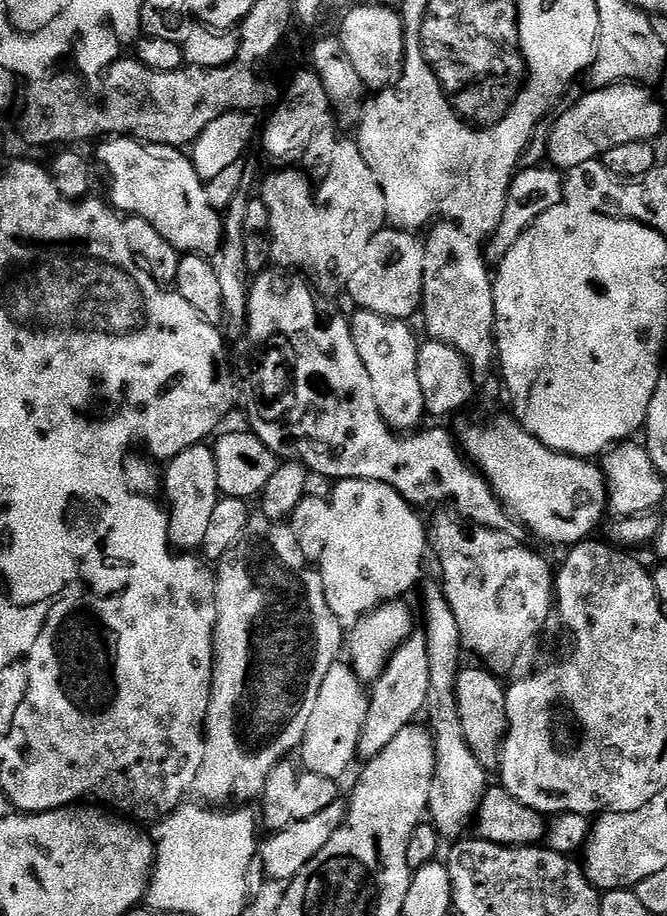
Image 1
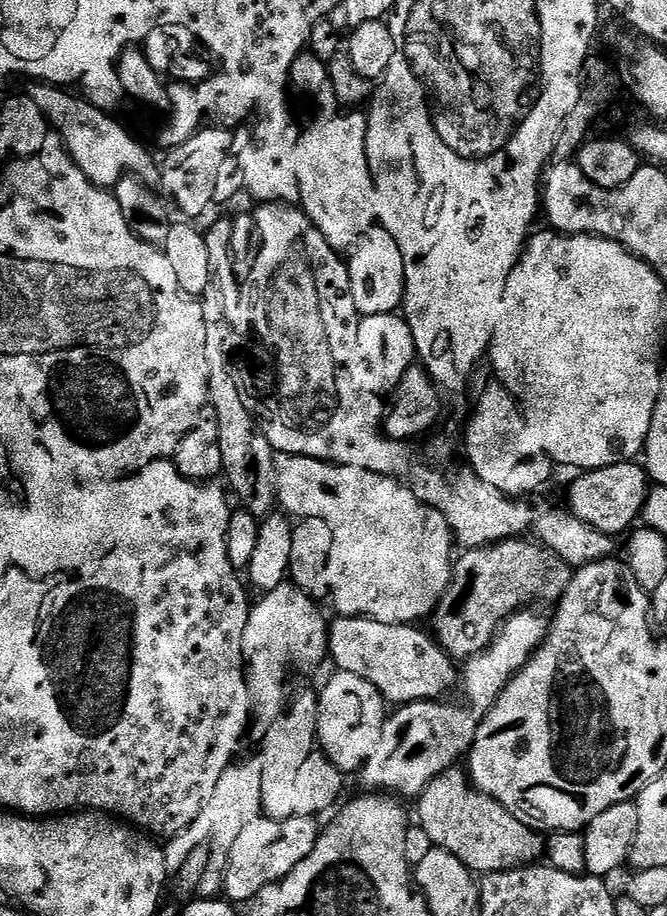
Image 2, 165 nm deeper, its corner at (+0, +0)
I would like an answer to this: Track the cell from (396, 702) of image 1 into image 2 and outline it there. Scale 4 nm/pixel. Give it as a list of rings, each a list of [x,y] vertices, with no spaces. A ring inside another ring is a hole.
[[[524,538],[501,540],[499,544],[488,544],[485,548],[470,548],[455,557],[452,565],[452,580],[436,604],[436,611],[430,617],[434,639],[449,657],[467,658],[488,647],[500,630],[500,625],[514,612],[536,606],[539,600],[559,601],[560,596],[570,586],[574,569],[566,566],[547,548],[537,546]]]

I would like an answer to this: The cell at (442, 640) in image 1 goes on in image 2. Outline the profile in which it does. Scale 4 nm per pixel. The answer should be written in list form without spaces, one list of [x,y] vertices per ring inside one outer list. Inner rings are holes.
[[[459,767],[438,774],[424,787],[416,804],[418,826],[437,849],[449,852],[472,874],[505,872],[541,859],[544,844],[541,833],[514,818],[497,800],[477,792]]]

